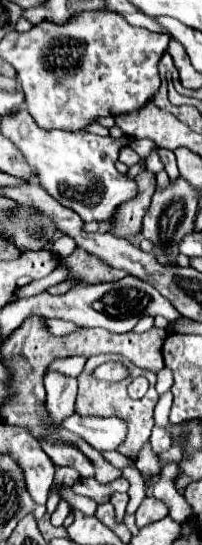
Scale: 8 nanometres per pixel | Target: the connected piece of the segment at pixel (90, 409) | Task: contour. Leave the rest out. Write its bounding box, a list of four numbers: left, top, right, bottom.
[74,354,158,459]

